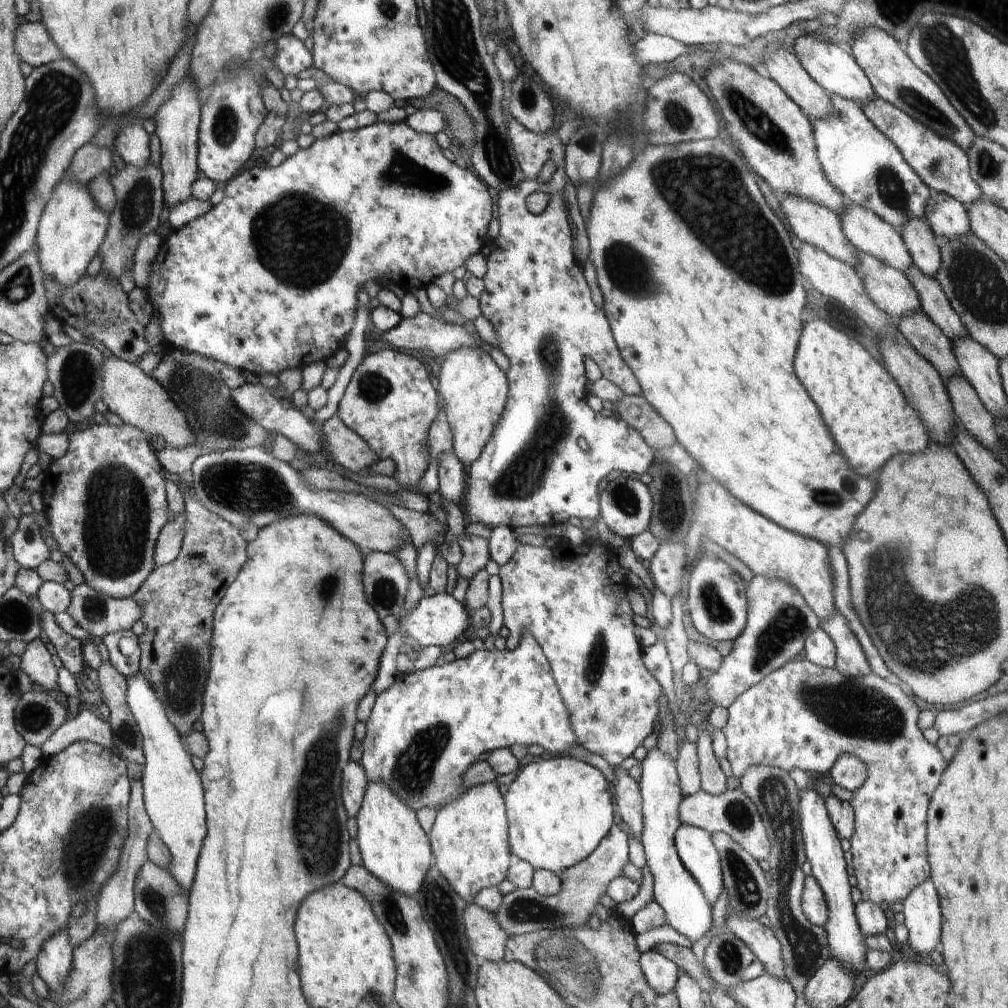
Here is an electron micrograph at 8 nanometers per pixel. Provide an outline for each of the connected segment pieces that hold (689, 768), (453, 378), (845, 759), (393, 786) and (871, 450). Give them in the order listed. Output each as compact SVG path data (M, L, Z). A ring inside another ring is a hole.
M682 737L676 764L684 798L696 794L701 789L697 744Z
M476 346L454 350L448 358L440 361L440 365L440 375L436 380L452 430L452 452L468 468L478 460L480 452L494 434L494 427L502 418L508 396L508 379L490 354Z
M842 754L838 756L838 761L830 770L830 778L833 784L854 792L865 784L868 778L868 766L852 754Z
M526 630L525 636L521 639L521 644L516 649L510 650L475 650L468 658L460 658L454 662L442 664L442 666L433 665L424 670L415 670L410 674L396 675L396 682L384 690L384 694L377 694L370 712L370 718L366 720L366 736L362 743L363 754L359 761L366 771L369 782L382 782L384 786L388 786L394 794L398 794L398 798L402 798L412 810L422 810L422 808L432 808L432 810L440 810L446 804L450 804L452 800L456 800L460 794L468 792L468 789L462 786L462 774L466 774L466 770L470 766L474 766L478 761L490 750L495 748L510 748L512 744L522 744L526 747L530 744L538 744L546 752L556 752L556 754L564 754L568 750L572 750L574 746L578 746L579 739L574 734L572 722L570 722L569 710L566 710L566 703L562 700L561 691L558 690L556 679L550 670L549 659L546 658L542 647L534 640L534 636Z
M818 318L806 323L806 330L802 330L801 334L802 346L798 346L798 362L794 362L794 370L798 370L802 386L810 390L810 398L818 402L818 410L822 410L822 418L826 418L826 426L830 426L834 442L838 442L838 448L842 450L844 458L856 474L875 475L886 461L890 461L895 455L920 455L925 452L930 440L927 429L921 424L922 418L918 410L910 408L909 400L900 392L901 388L892 380L889 371L883 364L874 360L862 344L832 327L828 320Z

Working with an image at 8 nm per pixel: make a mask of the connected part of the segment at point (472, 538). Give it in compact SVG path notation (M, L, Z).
M464 535L457 538L462 549L462 560L457 571L460 576L470 580L476 572L482 570L491 559L489 542L479 535Z

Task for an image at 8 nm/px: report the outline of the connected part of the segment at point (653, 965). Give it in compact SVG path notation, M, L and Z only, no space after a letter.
M651 948L642 952L641 966L645 978L657 993L664 995L671 992L677 985L679 978L677 964L666 959L658 950Z

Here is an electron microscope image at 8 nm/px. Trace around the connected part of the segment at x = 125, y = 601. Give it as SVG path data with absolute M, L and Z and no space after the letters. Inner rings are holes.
M87 582L77 586L72 591L72 606L70 606L68 613L72 614L72 618L76 618L76 622L89 630L92 635L103 639L108 634L133 630L134 624L138 620L142 620L142 606L136 602L134 597L116 598L108 596L94 590Z

